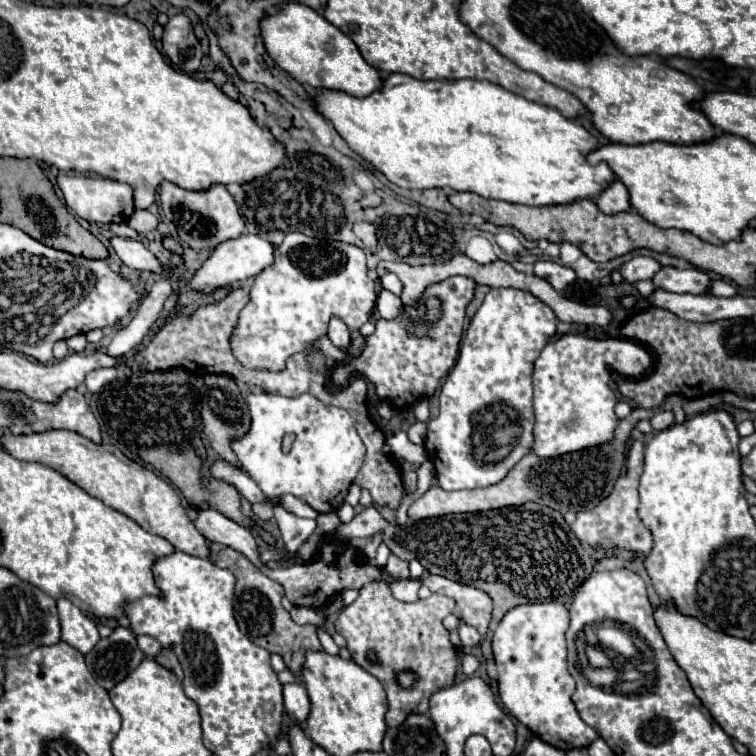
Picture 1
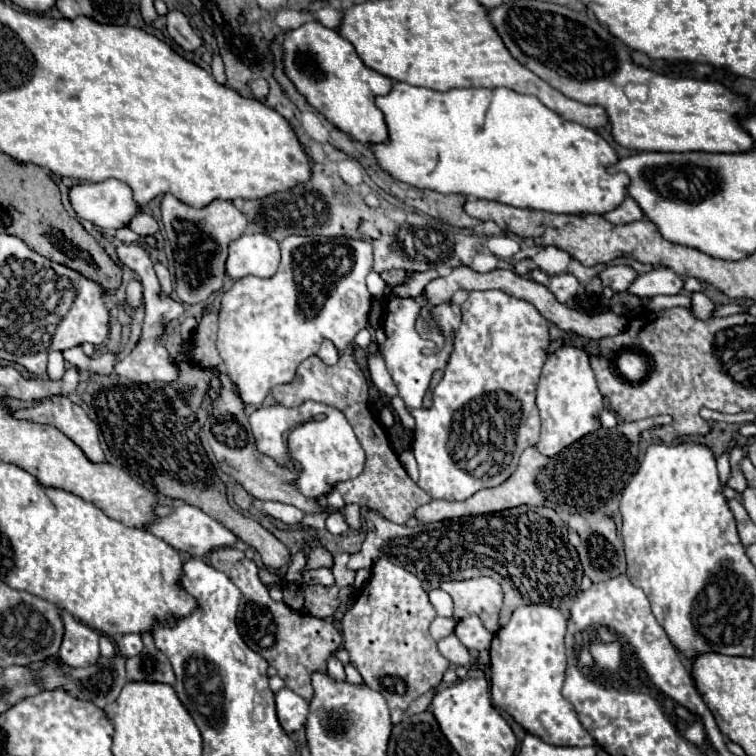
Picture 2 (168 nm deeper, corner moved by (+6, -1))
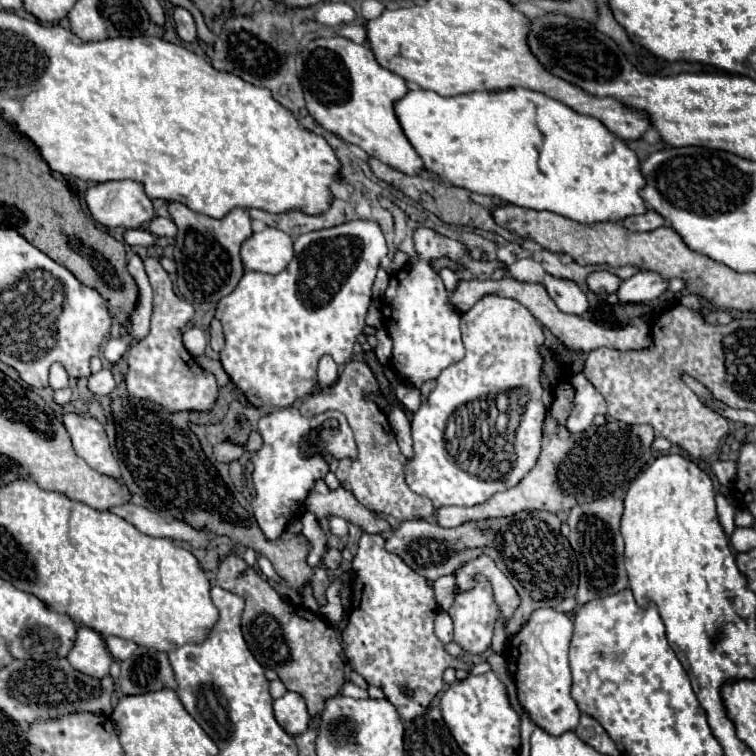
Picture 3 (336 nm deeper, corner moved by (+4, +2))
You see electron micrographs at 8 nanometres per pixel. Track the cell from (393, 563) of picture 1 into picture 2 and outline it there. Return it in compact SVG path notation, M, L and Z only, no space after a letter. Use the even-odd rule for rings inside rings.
M382 557L373 563L369 583L359 591L355 603L345 611L343 619L339 621L343 633L343 647L349 651L349 661L361 673L365 685L385 697L391 709L393 723L399 723L405 715L425 711L435 695L435 687L441 683L441 677L449 667L449 661L437 651L437 641L429 635L429 625L435 617L437 611L431 605L427 593L423 591L421 581L413 573Z

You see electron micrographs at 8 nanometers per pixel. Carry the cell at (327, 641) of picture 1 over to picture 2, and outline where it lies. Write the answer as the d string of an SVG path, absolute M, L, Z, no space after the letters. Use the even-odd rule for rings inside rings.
M331 655L331 657L329 657L329 661L327 661L327 673L329 673L329 675L333 675L335 679L345 679L343 663L341 663L335 655Z

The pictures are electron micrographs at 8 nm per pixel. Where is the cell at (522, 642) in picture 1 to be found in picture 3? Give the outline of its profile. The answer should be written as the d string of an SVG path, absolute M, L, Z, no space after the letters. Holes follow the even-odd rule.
M541 608L531 614L531 620L509 640L507 664L517 682L521 706L529 712L531 720L553 736L575 730L579 724L579 708L571 698L571 668L569 668L569 642L573 638L573 622L567 614L553 608Z

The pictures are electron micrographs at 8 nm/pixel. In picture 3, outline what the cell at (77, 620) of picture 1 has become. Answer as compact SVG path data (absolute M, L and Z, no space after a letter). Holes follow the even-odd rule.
M79 628L75 646L67 660L75 670L99 680L109 674L111 666L111 654L107 652L103 638L91 628Z

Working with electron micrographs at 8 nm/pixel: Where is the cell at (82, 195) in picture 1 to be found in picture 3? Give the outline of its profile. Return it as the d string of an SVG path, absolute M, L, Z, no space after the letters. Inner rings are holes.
M119 180L119 182L95 184L95 186L91 186L87 190L85 202L87 202L87 208L89 208L91 216L99 224L103 224L107 228L115 228L115 226L139 228L139 226L143 226L143 224L147 224L147 222L151 222L155 218L151 198L145 194L143 184L135 182L135 180Z

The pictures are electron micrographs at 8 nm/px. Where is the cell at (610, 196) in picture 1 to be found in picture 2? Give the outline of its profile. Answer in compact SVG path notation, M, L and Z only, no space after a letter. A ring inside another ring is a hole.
M627 195L619 207L615 207L615 209L609 211L609 213L605 213L603 217L605 217L607 221L611 221L611 223L631 223L631 221L641 219L641 217L643 217L643 211L641 211L639 205Z

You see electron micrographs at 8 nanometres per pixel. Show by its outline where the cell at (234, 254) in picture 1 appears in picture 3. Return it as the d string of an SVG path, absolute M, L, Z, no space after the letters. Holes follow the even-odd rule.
M265 228L243 242L241 258L247 270L279 274L293 260L293 240L277 228Z

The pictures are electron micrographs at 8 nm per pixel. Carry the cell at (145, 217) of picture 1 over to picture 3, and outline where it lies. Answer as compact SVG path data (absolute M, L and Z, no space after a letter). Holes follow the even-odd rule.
M153 218L151 222L149 222L149 232L153 234L153 236L169 236L169 238L173 238L175 234L177 234L177 226L175 226L175 222L171 220L171 218Z

